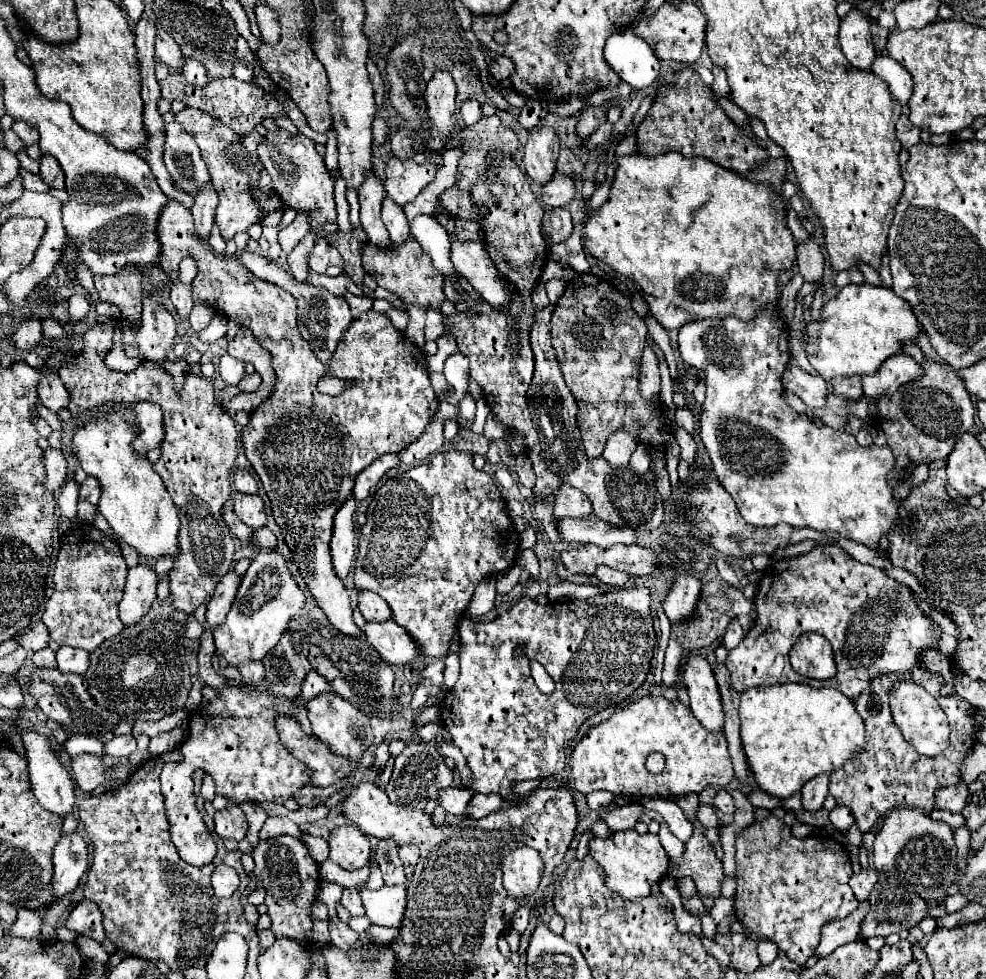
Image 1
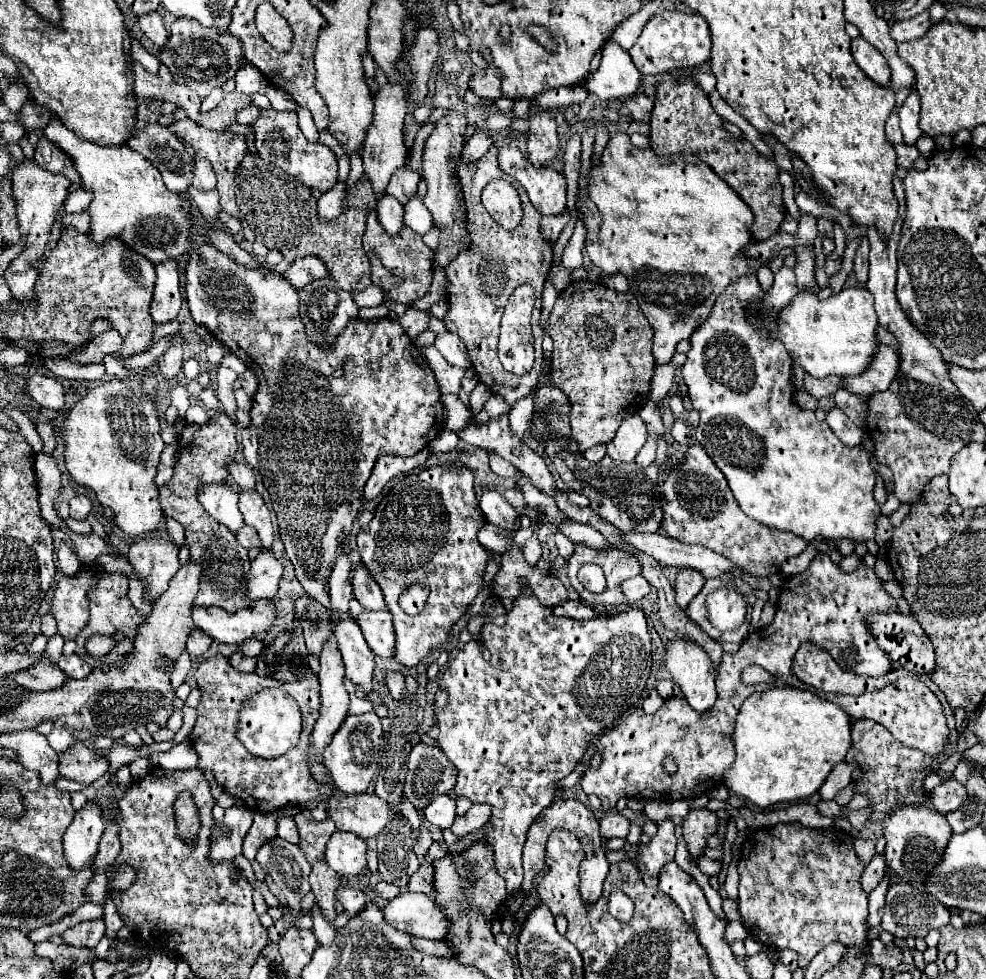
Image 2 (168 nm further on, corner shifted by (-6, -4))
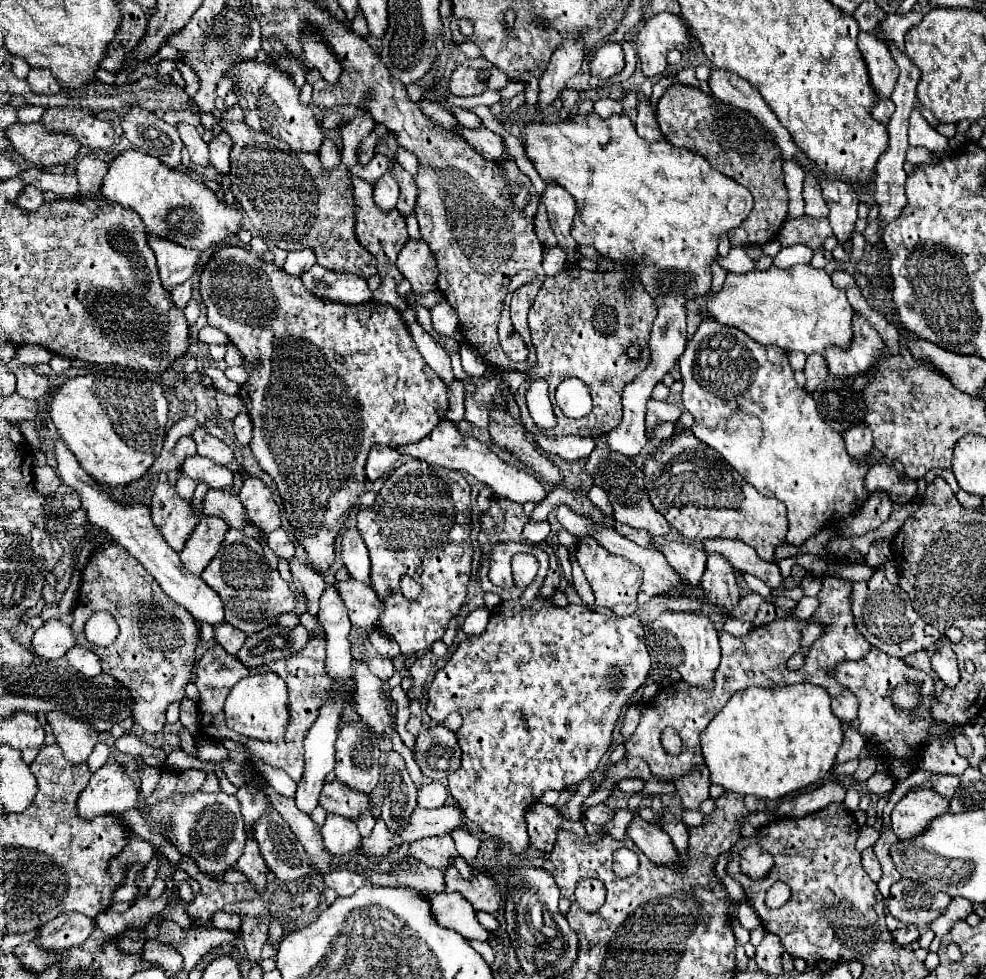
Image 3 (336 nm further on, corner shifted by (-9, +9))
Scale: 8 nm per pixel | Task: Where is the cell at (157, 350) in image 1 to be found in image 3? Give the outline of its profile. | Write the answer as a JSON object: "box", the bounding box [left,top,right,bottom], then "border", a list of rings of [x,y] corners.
{"box":[148,237,198,291],"border":[[[148,237],[148,243],[158,259],[160,281],[166,291],[172,291],[176,285],[182,285],[192,277],[198,263],[198,251],[176,245],[172,241],[162,241],[162,237]]]}

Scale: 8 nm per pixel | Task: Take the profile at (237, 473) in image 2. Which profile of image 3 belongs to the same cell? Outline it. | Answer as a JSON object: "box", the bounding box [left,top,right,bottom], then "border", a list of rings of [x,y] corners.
{"box":[192,427,234,465],"border":[[[198,427],[192,433],[192,437],[198,445],[198,453],[212,459],[216,465],[228,465],[230,461],[234,461],[234,449],[228,443],[224,443],[222,439],[204,431],[204,427]]]}

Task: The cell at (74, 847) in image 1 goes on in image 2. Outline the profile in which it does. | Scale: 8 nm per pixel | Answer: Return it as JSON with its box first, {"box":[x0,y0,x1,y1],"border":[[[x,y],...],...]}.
{"box":[63,802,103,868],"border":[[[87,802],[81,810],[75,812],[73,822],[63,836],[65,858],[73,868],[89,866],[91,858],[97,854],[97,844],[103,830],[103,808],[97,802]]]}

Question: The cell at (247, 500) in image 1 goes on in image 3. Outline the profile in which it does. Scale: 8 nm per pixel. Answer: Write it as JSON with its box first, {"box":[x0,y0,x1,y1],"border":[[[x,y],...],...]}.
{"box":[238,473,280,535],"border":[[[242,473],[242,487],[238,491],[238,497],[246,507],[250,521],[262,529],[264,535],[280,527],[280,509],[272,501],[270,489],[258,477]]]}

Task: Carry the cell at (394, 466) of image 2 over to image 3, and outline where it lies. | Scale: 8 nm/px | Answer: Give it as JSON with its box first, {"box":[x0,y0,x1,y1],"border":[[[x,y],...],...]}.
{"box":[366,445,402,481],"border":[[[374,445],[370,449],[370,457],[366,463],[366,477],[370,481],[380,479],[400,459],[402,459],[402,453],[398,453],[398,449],[386,447],[386,445]]]}

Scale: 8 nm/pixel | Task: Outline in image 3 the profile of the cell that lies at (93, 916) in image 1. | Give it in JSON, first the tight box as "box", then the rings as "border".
{"box":[38,913,96,951],"border":[[[64,913],[42,927],[38,941],[46,951],[66,951],[70,947],[82,945],[86,937],[92,935],[94,927],[96,921],[92,917],[82,913]]]}

